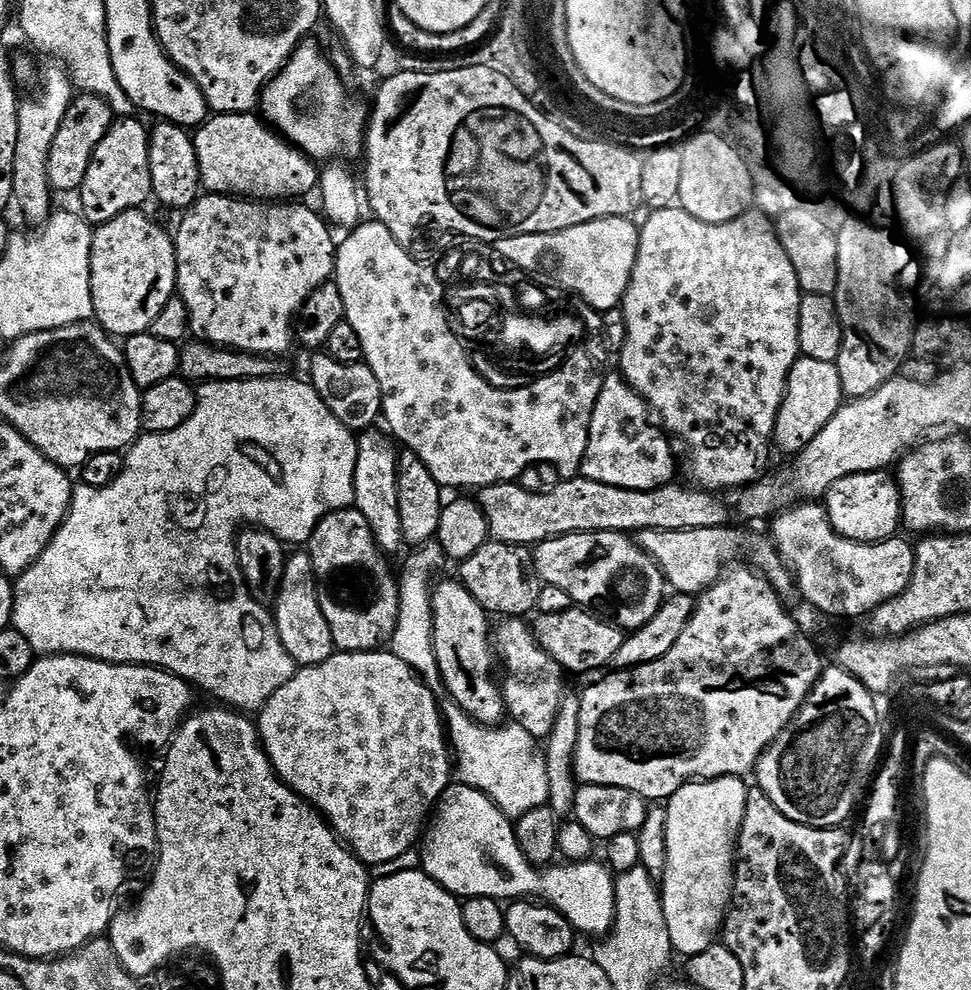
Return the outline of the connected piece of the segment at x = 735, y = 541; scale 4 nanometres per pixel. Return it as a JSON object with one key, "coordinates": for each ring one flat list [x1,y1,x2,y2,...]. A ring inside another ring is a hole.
{"coordinates":[[733,526,703,528,702,530,646,530,639,533,641,550,659,566,667,587,673,593,695,597,704,592,723,574,725,568,735,565,745,552,752,561,753,569,768,574,774,560,774,545,771,535,748,536]]}

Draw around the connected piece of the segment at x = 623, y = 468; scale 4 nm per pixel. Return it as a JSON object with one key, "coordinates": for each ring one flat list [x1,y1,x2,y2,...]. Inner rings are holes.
{"coordinates":[[608,374,604,377,604,389,598,394,594,414,588,427,588,445,584,460,580,463,583,479,602,482,606,486,618,486,622,490,654,490,671,484,678,476,678,460,672,453,673,441,654,423,650,409,632,388,628,387,622,376]]}

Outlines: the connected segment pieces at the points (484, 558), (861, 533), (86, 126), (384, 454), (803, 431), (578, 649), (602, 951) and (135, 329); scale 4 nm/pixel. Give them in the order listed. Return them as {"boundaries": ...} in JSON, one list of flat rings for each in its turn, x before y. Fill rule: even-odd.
{"boundaries":[[[489,542,482,545,470,558,459,561,458,579,474,594,478,606,496,618,524,618,527,612,537,611,542,581,536,573,536,557,527,547,519,544]],[[887,471,850,474,830,486,822,503,828,510,828,517,836,533,842,538,859,544,882,544,893,539,896,531,901,531,902,502,900,488]],[[80,94,70,102,66,118,62,118,62,126,58,126,58,134,54,134,54,142,49,146,48,158,44,161,48,184,52,187,53,193,79,193,86,178,86,170,90,170,94,150,98,150,98,142,106,138,112,123,114,123,112,111,97,96]],[[369,430,359,433,356,442,358,462,354,466,354,498,356,499,354,506,364,515,366,522,370,522,370,530,378,542,380,551,393,554,392,552,405,547,402,518,398,518,398,474,396,473,398,448,383,431,381,432]],[[797,360,788,375,788,385,784,391,784,401,778,410,774,444,784,452,799,454,834,418,834,414,845,403,846,397,842,390,842,382,835,364,826,364,817,360]],[[568,606,565,612,542,612,535,617,536,621,531,621,530,627,542,650,546,650,546,654,550,654,550,658,554,658,565,673,596,672,611,665,625,637,615,624,579,606]],[[640,864,634,870,626,870,615,877,616,881,616,923,607,937,599,941,594,959,602,970,609,974,652,974,664,972,672,964,674,949,670,942,670,926,666,926,664,898,661,885]],[[144,210,123,212,92,233,90,274,96,311,94,320,112,338,127,338,149,331,154,318,162,314,162,306,177,295,173,237,169,233,167,236,146,213]]]}

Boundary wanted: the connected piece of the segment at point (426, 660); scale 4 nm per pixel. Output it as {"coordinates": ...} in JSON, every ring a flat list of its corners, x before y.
{"coordinates":[[416,574,412,580,401,579,399,585,398,622,394,626,390,651,402,658,406,666,413,668,424,685,436,693,446,735,454,753,454,768,458,773,459,783,486,794,500,807,502,814,506,814,513,822,530,810,538,810,538,806,547,804,550,798,550,778,546,778,546,762,543,751,538,747,537,737,526,734,522,726,514,723,488,728,485,724,474,722,474,718,470,718,470,714,466,714,462,706,452,702,442,682,438,658,434,654,434,579,428,574]]}

